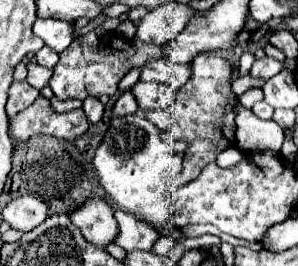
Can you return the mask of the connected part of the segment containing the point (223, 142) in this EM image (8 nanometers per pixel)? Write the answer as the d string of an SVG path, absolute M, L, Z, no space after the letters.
M200 54L192 60L190 66L192 66L192 76L176 92L176 104L172 104L166 110L146 114L146 118L150 122L154 122L162 130L168 130L168 134L172 134L172 138L184 140L186 146L188 146L186 152L184 152L180 184L186 184L186 182L198 178L202 168L208 162L214 162L216 156L224 148L236 144L236 138L234 138L234 132L236 132L234 106L238 104L238 98L230 88L232 64L222 56Z

